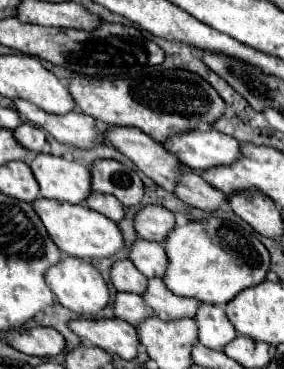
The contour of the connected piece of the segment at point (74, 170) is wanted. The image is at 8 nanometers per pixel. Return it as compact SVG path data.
M38 153L38 157L30 163L30 169L40 185L40 195L46 199L86 203L92 193L92 173L90 167L82 163Z

